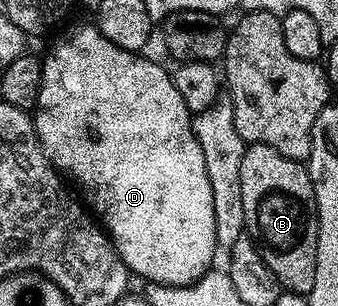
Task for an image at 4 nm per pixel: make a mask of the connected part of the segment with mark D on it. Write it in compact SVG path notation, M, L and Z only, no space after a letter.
M91 22L65 33L43 60L43 81L39 83L39 103L33 112L35 133L39 135L43 153L50 158L56 169L68 177L71 175L87 191L86 203L90 211L101 221L102 227L111 238L116 254L119 255L119 260L126 266L128 273L135 275L136 272L141 279L151 284L164 284L167 288L186 288L188 284L200 280L214 265L211 263L215 260L217 241L213 218L213 188L209 186L209 173L205 170L205 154L201 154L201 146L197 142L195 131L191 128L192 109L188 108L185 98L181 98L181 90L177 90L171 72L151 60L146 60L145 57L146 55L130 52L109 42L109 38L105 38L105 34L101 34L101 30Z

